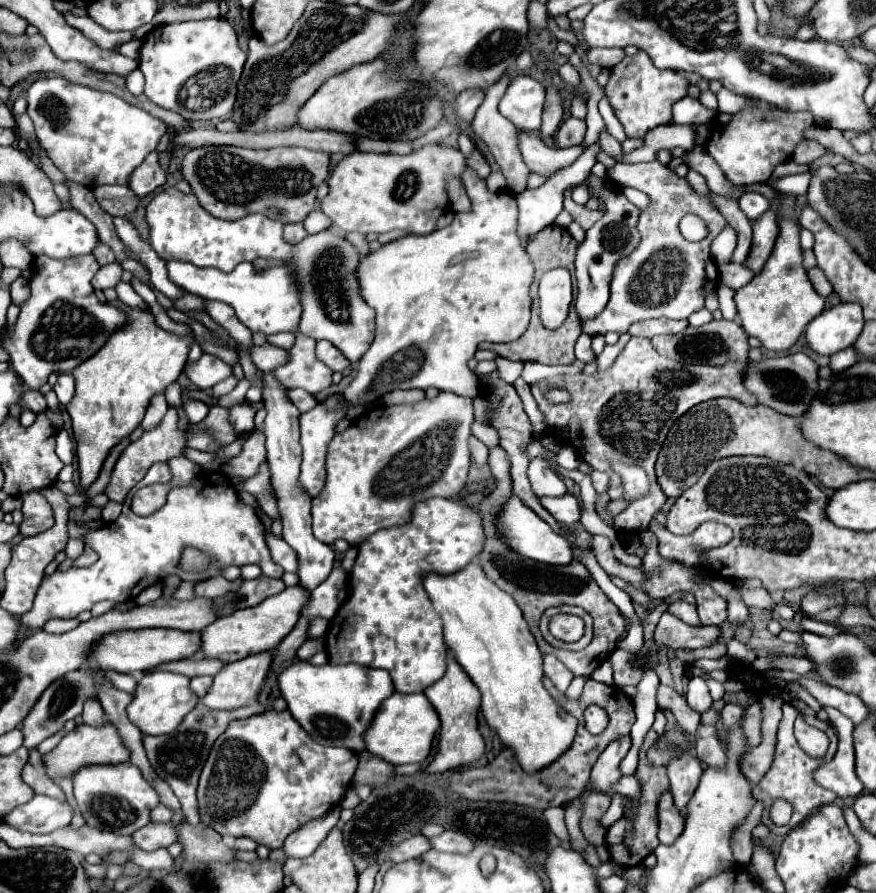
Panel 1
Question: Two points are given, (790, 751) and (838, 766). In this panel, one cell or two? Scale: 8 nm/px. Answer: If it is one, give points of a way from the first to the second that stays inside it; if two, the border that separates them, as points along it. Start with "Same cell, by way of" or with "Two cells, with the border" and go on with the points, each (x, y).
Two cells, with the border (828, 722), (836, 730), (838, 737), (836, 753), (829, 762), (823, 763), (820, 768), (814, 770), (813, 779), (821, 787), (835, 793), (836, 797)

